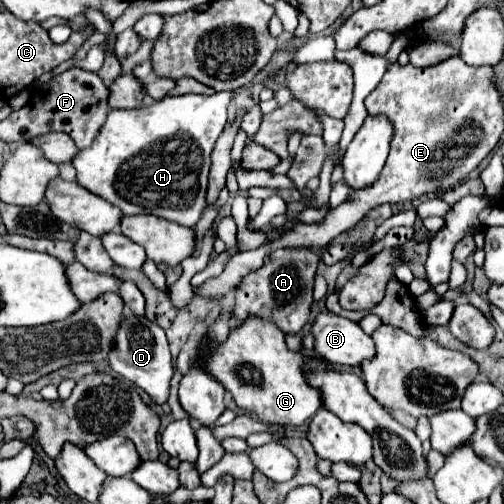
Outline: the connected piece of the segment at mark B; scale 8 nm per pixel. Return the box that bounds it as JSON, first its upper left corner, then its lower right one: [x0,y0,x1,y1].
[311,313,375,365]

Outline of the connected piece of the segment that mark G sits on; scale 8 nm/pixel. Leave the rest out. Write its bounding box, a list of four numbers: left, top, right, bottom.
[193,317,321,425]

